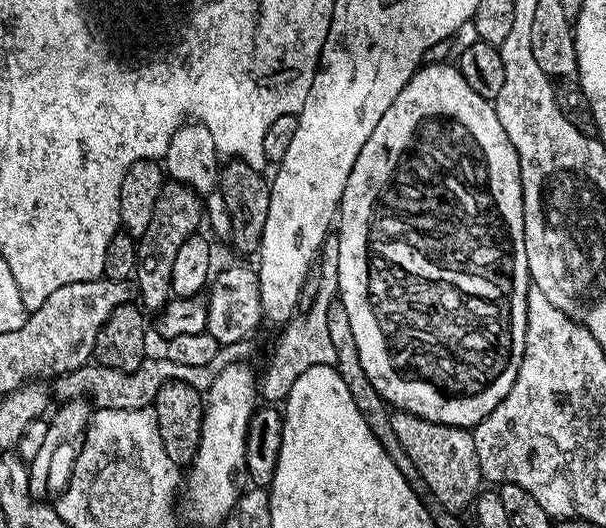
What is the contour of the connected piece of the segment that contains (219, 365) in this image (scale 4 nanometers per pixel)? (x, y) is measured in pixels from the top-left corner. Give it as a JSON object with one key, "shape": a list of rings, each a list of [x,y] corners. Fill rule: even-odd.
{"shape":[[[250,341],[235,342],[231,346],[220,346],[217,356],[213,356],[210,366],[189,368],[177,364],[165,356],[159,358],[144,357],[136,370],[118,370],[98,364],[88,364],[71,370],[68,374],[58,375],[53,382],[53,394],[60,398],[60,403],[71,404],[76,400],[89,400],[92,407],[101,410],[145,410],[154,403],[157,392],[166,382],[184,382],[200,392],[205,392],[215,380],[216,372],[224,370],[229,364],[244,361],[251,350]],[[91,398],[91,399],[87,399]]]}

